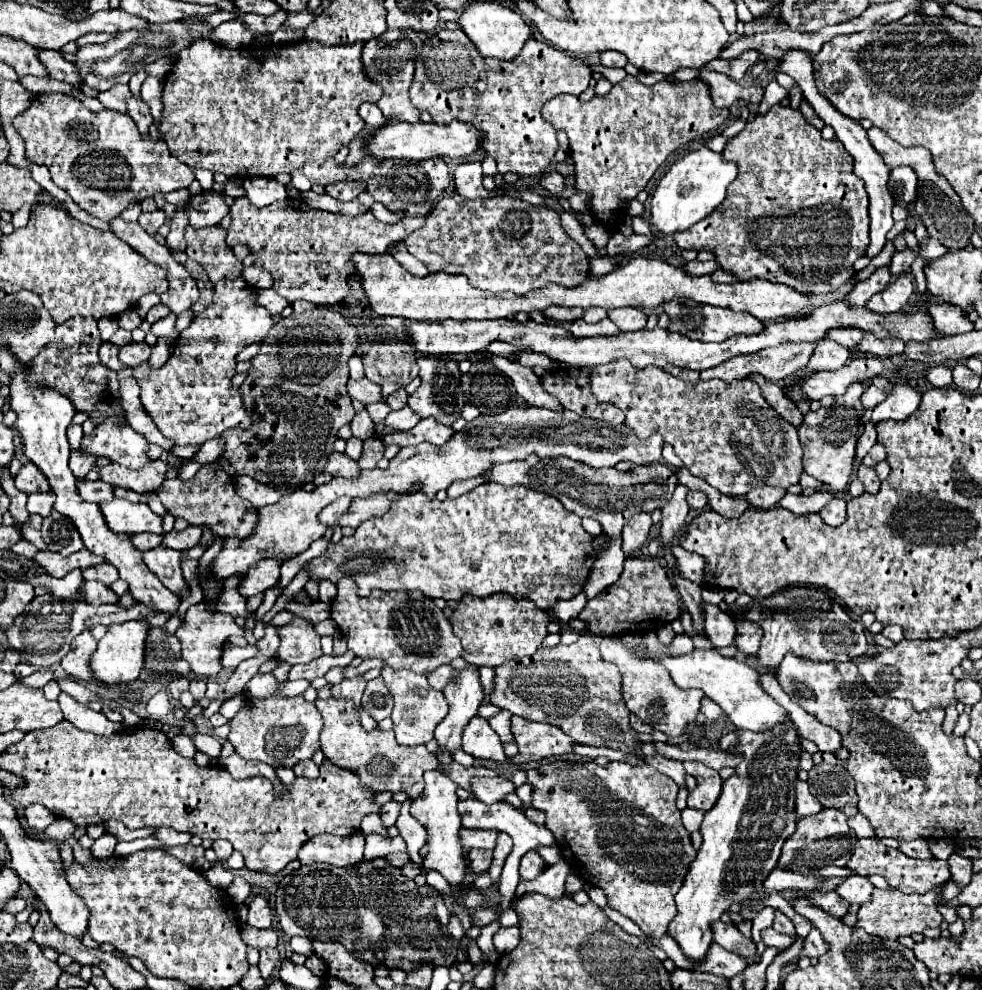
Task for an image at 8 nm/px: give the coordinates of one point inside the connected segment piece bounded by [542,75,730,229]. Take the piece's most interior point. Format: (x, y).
(617, 141)

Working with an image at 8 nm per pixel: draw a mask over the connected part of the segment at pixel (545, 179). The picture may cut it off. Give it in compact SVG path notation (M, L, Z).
M550 169L548 173L544 171L544 175L542 175L542 179L540 179L540 185L542 185L546 191L550 191L552 195L560 197L560 195L562 195L562 189L564 189L564 177L562 177L556 169Z

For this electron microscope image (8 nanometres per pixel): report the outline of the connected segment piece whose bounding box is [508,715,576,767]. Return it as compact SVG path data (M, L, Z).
M516 715L512 717L512 733L518 743L518 755L508 759L512 767L522 767L526 763L572 753L572 747L576 745L572 737L560 731L560 727L554 727L550 723L526 721Z

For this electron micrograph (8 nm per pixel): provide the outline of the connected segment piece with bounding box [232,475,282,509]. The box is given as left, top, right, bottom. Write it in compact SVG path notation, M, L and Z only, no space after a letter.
M246 475L244 477L234 477L232 481L234 481L234 487L236 487L236 493L242 499L250 501L256 509L264 507L264 505L272 505L282 497L280 491L274 491L272 487L260 483L260 481L252 479L252 477L246 477Z

